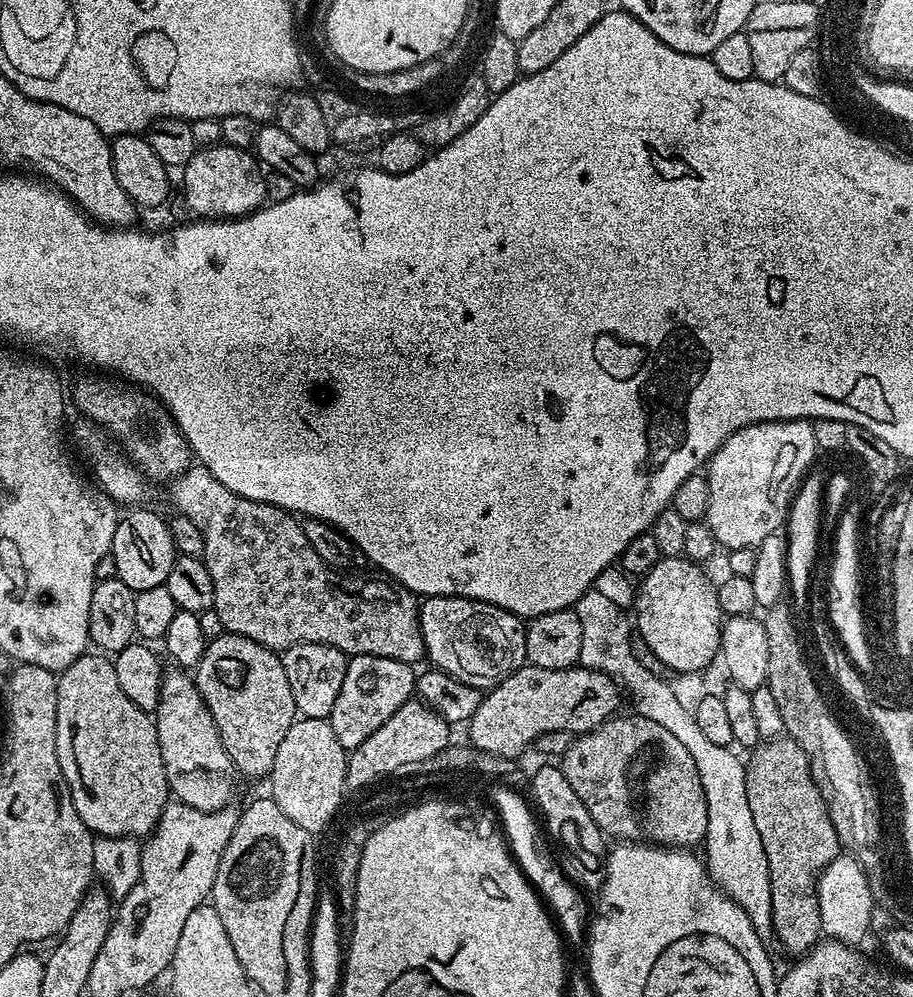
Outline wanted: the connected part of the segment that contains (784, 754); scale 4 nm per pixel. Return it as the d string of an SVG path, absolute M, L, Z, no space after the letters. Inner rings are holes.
M791 738L769 740L761 743L749 756L752 757L747 757L746 760L746 799L750 802L750 814L754 818L754 827L758 829L758 838L762 838L762 850L766 850L766 860L768 862L768 873L770 874L772 890L772 922L774 925L774 936L775 939L778 938L784 943L785 950L792 955L792 958L799 958L811 952L817 944L821 943L822 929L820 926L820 907L818 906L818 890L816 887L820 885L820 873L823 872L826 866L830 866L830 862L834 862L836 857L841 855L842 845L838 834L835 832L834 822L831 820L827 802L823 800L823 796L819 792L818 786L815 784L815 778L812 777L808 756L798 742Z

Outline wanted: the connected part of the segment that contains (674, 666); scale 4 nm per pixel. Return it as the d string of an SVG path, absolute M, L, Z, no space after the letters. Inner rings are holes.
M666 556L654 566L654 570L650 570L639 581L640 593L636 596L636 616L634 612L634 628L638 633L639 639L654 655L664 663L665 667L671 672L700 672L713 659L714 661L720 654L720 629L722 627L722 613L718 606L718 594L716 593L716 584L708 581L708 576L703 572L701 565L695 560L689 560L684 556Z

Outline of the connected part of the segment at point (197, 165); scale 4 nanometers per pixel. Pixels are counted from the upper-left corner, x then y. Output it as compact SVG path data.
M218 143L209 148L197 147L190 162L182 169L184 200L200 218L235 218L248 216L268 200L265 169L247 148Z

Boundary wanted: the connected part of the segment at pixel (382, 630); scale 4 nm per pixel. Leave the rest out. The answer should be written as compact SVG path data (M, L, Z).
M198 462L193 463L187 472L182 473L182 475L171 481L170 488L172 488L172 500L176 503L175 511L179 515L190 518L190 522L194 522L194 526L198 526L198 530L202 534L204 565L206 570L210 570L210 578L214 581L214 602L212 603L212 608L218 614L218 618L222 618L222 626L225 632L233 632L242 638L250 638L250 642L258 642L277 654L282 654L287 648L295 644L318 642L319 644L334 646L338 650L342 650L349 658L353 656L394 658L398 662L413 666L419 665L419 660L423 661L425 659L424 639L420 629L420 604L416 593L411 592L409 588L403 588L400 584L387 578L371 580L368 576L352 576L356 574L349 574L347 571L330 567L326 562L322 562L322 558L318 558L318 554L314 554L314 546L310 546L310 542L306 538L303 523L293 513L287 512L285 508L279 508L273 504L242 498L238 494L234 494L234 490L226 490L226 486L222 486L222 482L218 482L218 478L214 478L214 474L210 474L210 470L206 470Z

